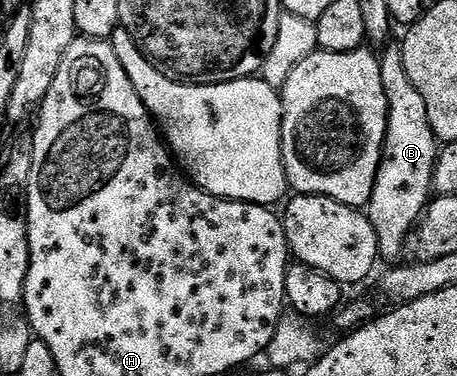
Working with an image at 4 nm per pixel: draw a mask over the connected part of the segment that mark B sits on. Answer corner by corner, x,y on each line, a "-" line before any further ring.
390,46
384,54
380,56
381,76
389,120
385,148
381,154
379,173
369,198
367,214
375,229
380,258
384,262
386,259
386,264
393,265
400,260
397,258
401,254
406,254
409,237
414,227
421,222
421,216
434,194
433,174
437,168
439,141
427,121
427,105
423,105
419,89
411,85
411,77
407,77
407,69
403,69
400,46

